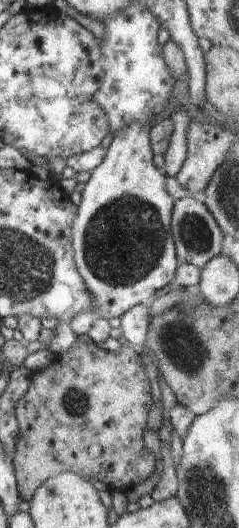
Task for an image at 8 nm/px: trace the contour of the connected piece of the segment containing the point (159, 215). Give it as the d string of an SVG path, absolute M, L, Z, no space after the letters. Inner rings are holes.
M133 120L129 126L121 128L121 132L115 132L113 135L110 146L105 149L103 161L91 170L91 177L85 183L82 200L73 219L71 240L74 264L93 300L93 308L79 312L69 323L77 336L87 334L99 319L119 317L140 303L152 301L157 290L174 280L176 268L180 263L177 260L170 225L176 200L167 192L166 175L154 163L149 121Z

